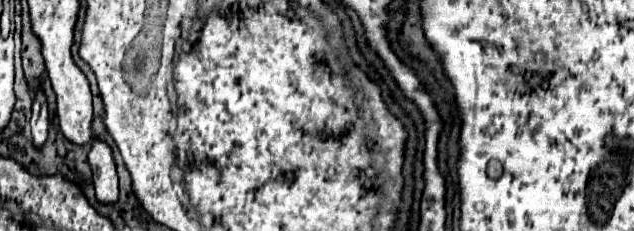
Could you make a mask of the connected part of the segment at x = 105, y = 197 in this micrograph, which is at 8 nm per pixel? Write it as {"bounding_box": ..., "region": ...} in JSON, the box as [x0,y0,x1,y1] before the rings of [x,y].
{"bounding_box":[89,142,119,204],"region":[[[95,142],[89,152],[89,164],[93,170],[95,198],[101,204],[117,204],[119,188],[117,188],[117,172],[115,172],[111,148],[105,142]]]}

